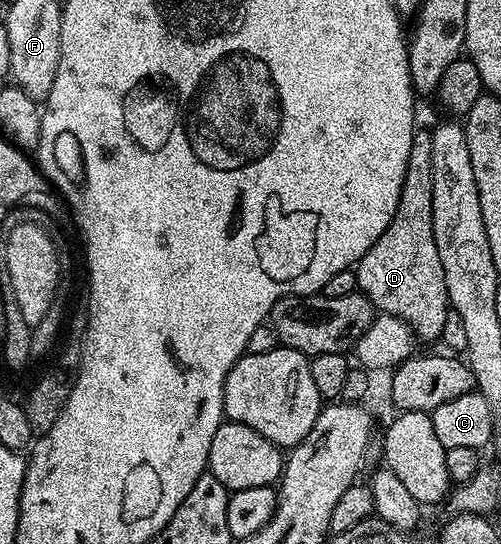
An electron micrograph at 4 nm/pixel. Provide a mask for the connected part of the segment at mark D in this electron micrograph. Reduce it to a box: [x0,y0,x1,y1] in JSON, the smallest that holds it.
[353,130,449,340]

